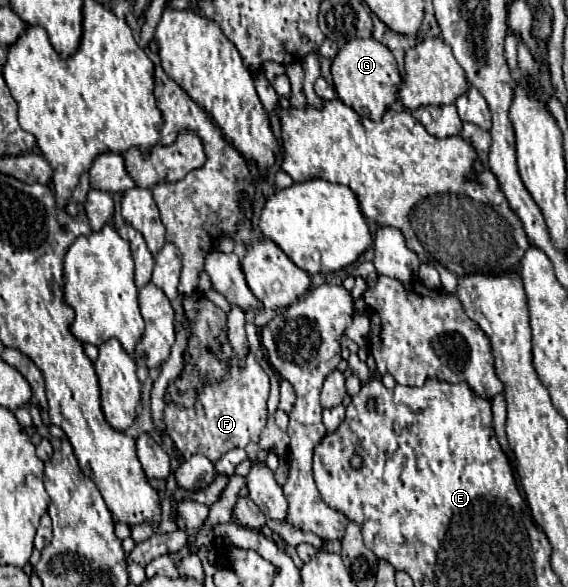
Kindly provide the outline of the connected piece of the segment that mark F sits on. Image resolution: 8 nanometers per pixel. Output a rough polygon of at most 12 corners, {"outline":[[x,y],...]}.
{"outline":[[250,353],[198,393],[196,407],[166,405],[166,431],[188,459],[216,463],[258,443],[270,379]]}

